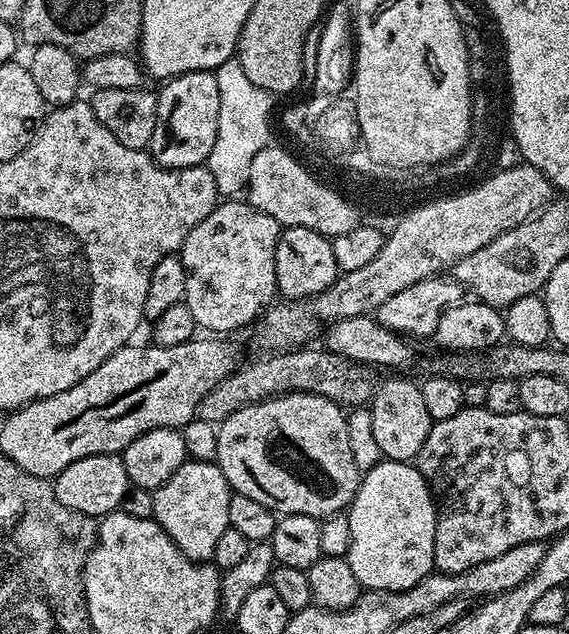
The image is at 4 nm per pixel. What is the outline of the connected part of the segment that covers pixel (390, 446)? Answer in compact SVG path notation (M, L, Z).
M410 378L379 381L368 408L372 412L372 433L383 459L388 462L413 463L417 459L420 448L424 448L424 440L428 440L428 432L432 425L428 416L428 407L424 405L421 385Z

